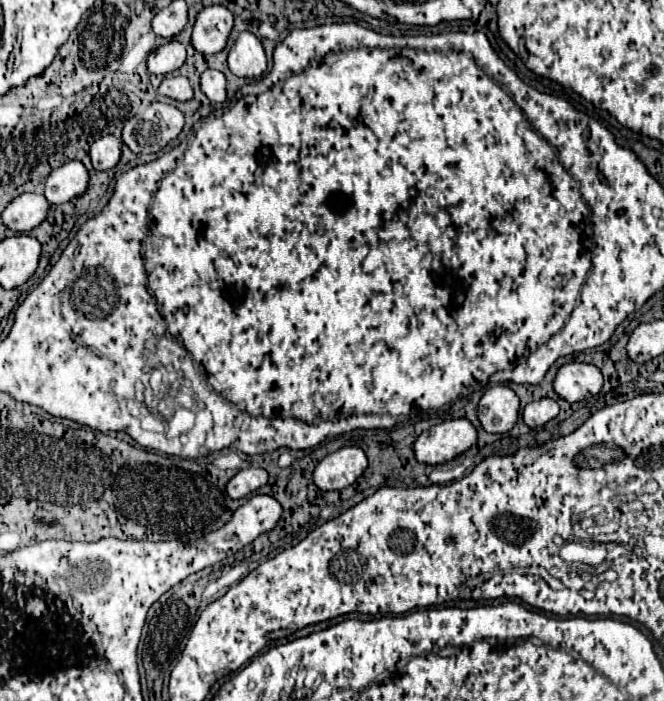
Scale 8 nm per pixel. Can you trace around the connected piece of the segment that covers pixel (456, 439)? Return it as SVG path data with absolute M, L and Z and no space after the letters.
M467 418L431 426L415 440L415 456L421 464L443 464L463 454L477 442L477 430Z

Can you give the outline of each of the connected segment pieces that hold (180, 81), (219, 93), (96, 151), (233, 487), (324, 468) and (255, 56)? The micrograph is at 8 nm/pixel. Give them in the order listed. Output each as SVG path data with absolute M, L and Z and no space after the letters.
M165 76L165 80L159 86L159 92L167 98L185 102L193 98L193 88L185 76Z
M205 70L201 74L201 90L211 102L225 102L227 80L219 70Z
M103 136L91 146L89 156L95 170L111 170L121 158L121 144L115 136Z
M251 466L251 468L237 472L237 476L229 480L227 492L231 498L245 498L265 484L267 484L267 472L259 466Z
M345 446L327 454L313 472L313 482L321 490L341 490L351 486L367 468L367 456L359 446Z
M241 32L229 50L229 70L239 78L259 78L267 70L267 56L261 40L251 32Z

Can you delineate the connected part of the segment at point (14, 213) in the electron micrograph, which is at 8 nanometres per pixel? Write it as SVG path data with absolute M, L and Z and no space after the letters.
M21 194L5 208L1 220L13 232L29 232L47 218L49 208L43 194Z

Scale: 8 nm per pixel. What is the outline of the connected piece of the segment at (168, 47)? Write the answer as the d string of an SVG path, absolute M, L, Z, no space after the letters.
M171 40L159 46L147 60L147 68L151 74L169 74L185 64L185 46L179 40Z

